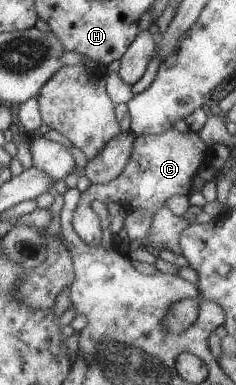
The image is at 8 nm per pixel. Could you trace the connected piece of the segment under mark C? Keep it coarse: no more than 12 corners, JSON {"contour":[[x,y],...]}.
{"contour":[[191,130],[135,136],[121,174],[81,192],[153,214],[187,197],[209,147]]}

